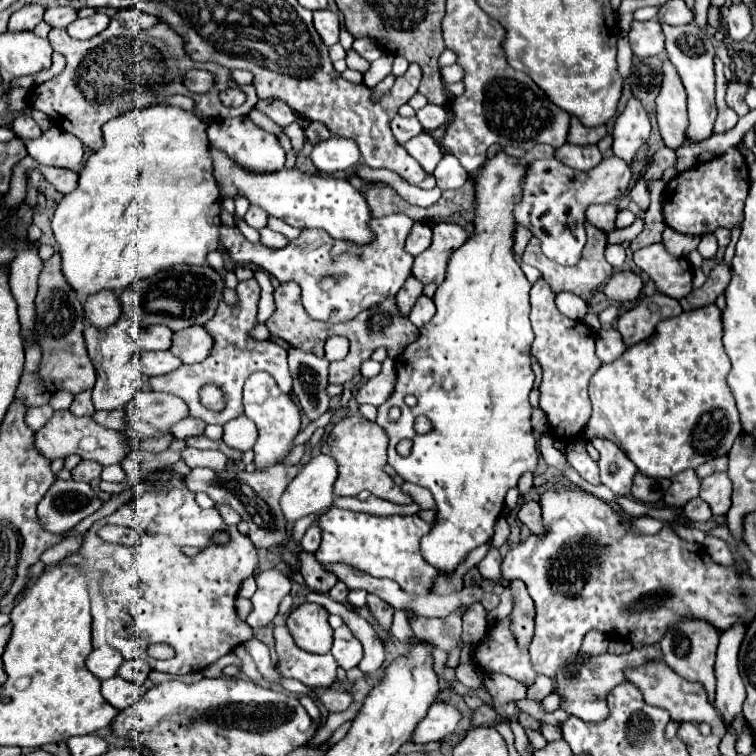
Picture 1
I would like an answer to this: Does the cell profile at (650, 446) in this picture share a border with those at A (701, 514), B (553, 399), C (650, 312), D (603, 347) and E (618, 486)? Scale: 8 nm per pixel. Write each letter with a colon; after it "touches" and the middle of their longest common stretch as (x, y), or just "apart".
A: apart
B: touches (589, 397)
C: touches (654, 329)
D: touches (615, 359)
E: touches (619, 449)

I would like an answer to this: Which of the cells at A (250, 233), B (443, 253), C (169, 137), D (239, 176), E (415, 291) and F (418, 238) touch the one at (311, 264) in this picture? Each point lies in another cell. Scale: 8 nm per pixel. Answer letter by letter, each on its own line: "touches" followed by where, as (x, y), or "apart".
A: touches (246, 237)
B: touches (412, 265)
C: touches (218, 236)
D: touches (344, 239)
E: touches (401, 286)
F: touches (405, 240)

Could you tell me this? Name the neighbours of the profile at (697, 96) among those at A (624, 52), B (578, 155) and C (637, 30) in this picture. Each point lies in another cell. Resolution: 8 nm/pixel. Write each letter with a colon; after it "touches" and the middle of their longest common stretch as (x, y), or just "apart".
A: apart
B: apart
C: touches (664, 38)

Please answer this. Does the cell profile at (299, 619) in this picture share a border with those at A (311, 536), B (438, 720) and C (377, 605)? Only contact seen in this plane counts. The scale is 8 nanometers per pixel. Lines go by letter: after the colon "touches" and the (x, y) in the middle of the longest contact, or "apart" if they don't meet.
A: apart
B: apart
C: apart

